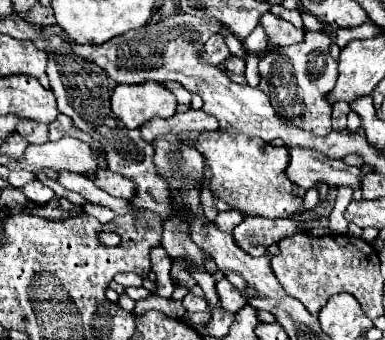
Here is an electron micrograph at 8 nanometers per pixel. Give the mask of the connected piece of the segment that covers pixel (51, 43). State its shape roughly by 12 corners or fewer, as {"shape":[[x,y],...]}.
{"shape":[[58,35],[46,51],[58,111],[100,141],[108,169],[138,187],[134,207],[168,219],[154,147],[110,109],[110,77]]}

